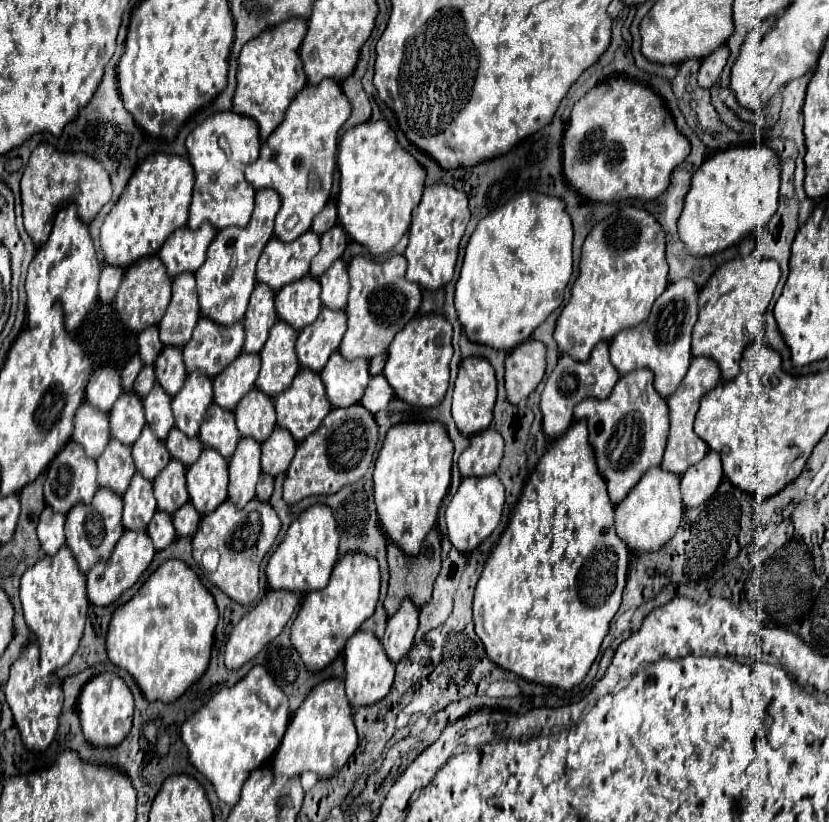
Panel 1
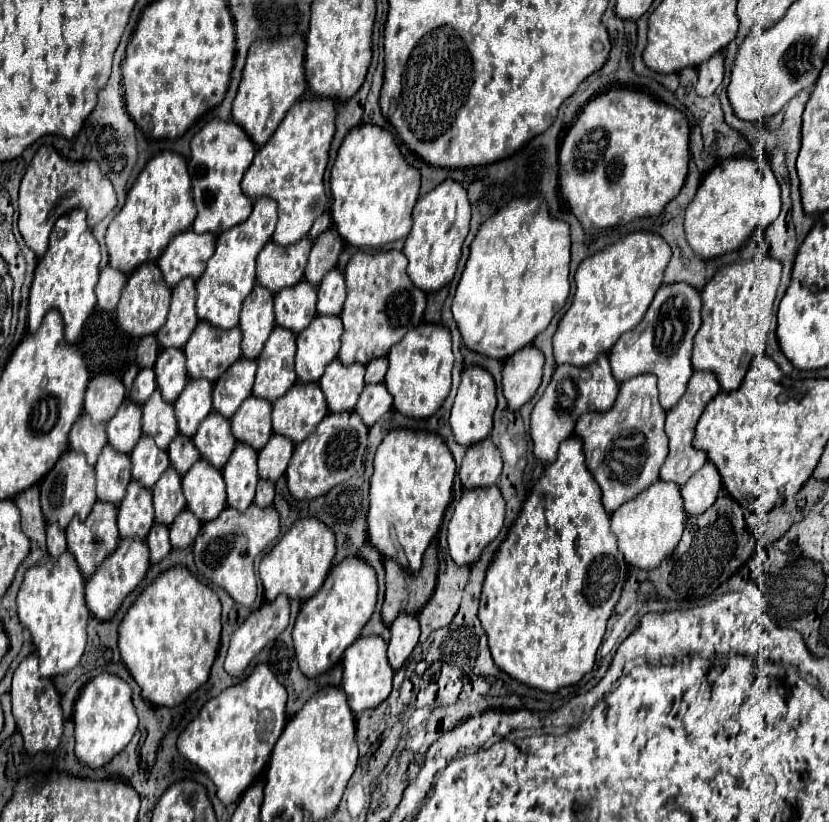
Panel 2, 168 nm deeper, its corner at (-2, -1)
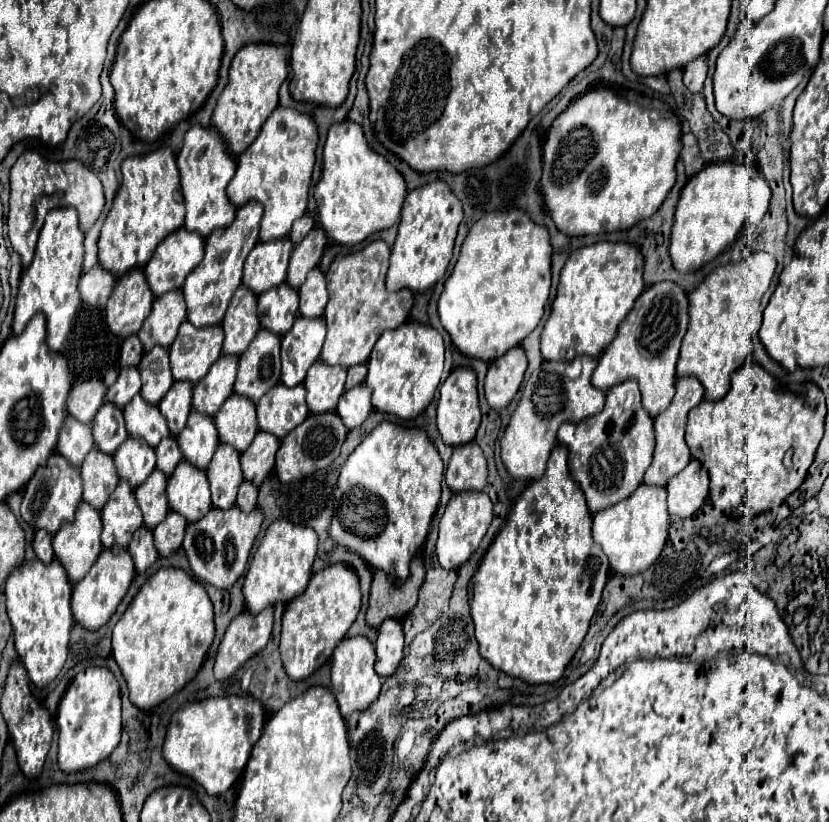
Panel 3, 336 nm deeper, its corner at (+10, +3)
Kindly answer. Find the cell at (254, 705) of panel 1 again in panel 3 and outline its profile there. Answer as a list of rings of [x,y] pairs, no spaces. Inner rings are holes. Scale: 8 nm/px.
[[[227,695],[185,703],[177,709],[169,723],[163,757],[177,773],[183,773],[203,785],[209,795],[223,795],[241,777],[253,745],[261,737],[263,723],[263,707],[253,697]]]

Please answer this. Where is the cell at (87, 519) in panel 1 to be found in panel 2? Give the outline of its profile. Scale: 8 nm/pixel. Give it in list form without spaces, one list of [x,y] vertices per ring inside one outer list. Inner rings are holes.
[[[97,501],[89,517],[83,523],[71,521],[65,533],[67,549],[77,559],[81,575],[89,579],[95,567],[115,551],[121,539],[117,529],[117,505],[109,501]]]

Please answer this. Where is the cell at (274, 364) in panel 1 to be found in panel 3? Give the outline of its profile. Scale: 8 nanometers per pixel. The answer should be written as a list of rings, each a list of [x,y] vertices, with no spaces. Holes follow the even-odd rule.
[[[261,329],[249,347],[241,353],[237,381],[233,385],[237,395],[243,395],[257,403],[271,387],[279,383],[279,341],[279,335]]]

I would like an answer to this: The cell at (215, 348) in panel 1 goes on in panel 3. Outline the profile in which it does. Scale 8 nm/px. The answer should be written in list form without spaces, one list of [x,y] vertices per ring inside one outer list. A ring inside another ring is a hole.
[[[185,321],[179,327],[177,339],[169,347],[175,381],[201,381],[221,355],[221,347],[223,333],[219,325],[197,329],[189,321]]]

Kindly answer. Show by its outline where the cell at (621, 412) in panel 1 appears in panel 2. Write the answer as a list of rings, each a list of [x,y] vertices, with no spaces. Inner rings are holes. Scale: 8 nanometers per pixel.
[[[651,373],[637,375],[625,383],[619,385],[619,395],[615,405],[609,411],[587,411],[577,419],[575,435],[583,439],[583,451],[585,451],[585,463],[593,479],[599,483],[603,493],[603,507],[613,513],[619,505],[639,495],[645,487],[655,483],[659,479],[659,469],[667,457],[667,435],[663,431],[665,423],[665,409],[659,405],[657,399],[657,377]]]

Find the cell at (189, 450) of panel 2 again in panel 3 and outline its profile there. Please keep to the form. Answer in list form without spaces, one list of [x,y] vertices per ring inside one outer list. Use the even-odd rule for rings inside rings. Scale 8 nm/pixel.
[[[165,437],[157,447],[155,447],[155,455],[157,455],[157,469],[161,473],[165,473],[167,477],[175,471],[177,463],[183,459],[177,441],[173,437]]]

